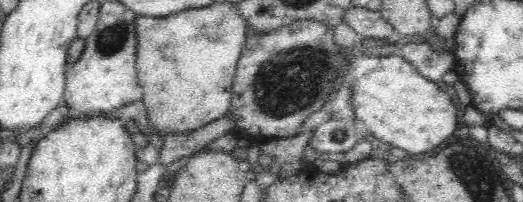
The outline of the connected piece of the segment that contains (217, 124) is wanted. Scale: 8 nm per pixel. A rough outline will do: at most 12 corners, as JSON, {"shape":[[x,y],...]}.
{"shape":[[225,116],[197,130],[163,136],[159,161],[176,167],[233,130]]}

